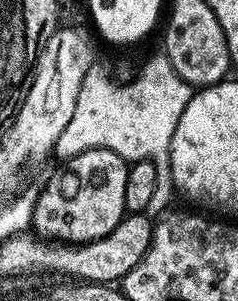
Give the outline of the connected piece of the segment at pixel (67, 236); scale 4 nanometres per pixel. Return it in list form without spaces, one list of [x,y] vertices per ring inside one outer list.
[[[85,150],[69,159],[59,174],[50,178],[50,183],[33,199],[34,216],[32,230],[37,237],[43,240],[53,240],[67,244],[91,242],[100,240],[120,224],[120,220],[127,213],[124,204],[124,184],[128,184],[128,163],[116,152],[111,150]]]

